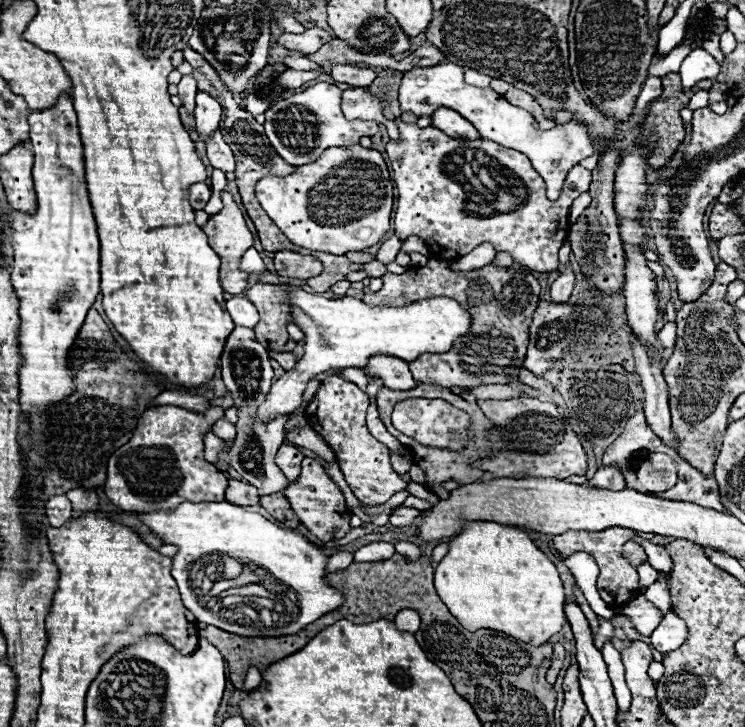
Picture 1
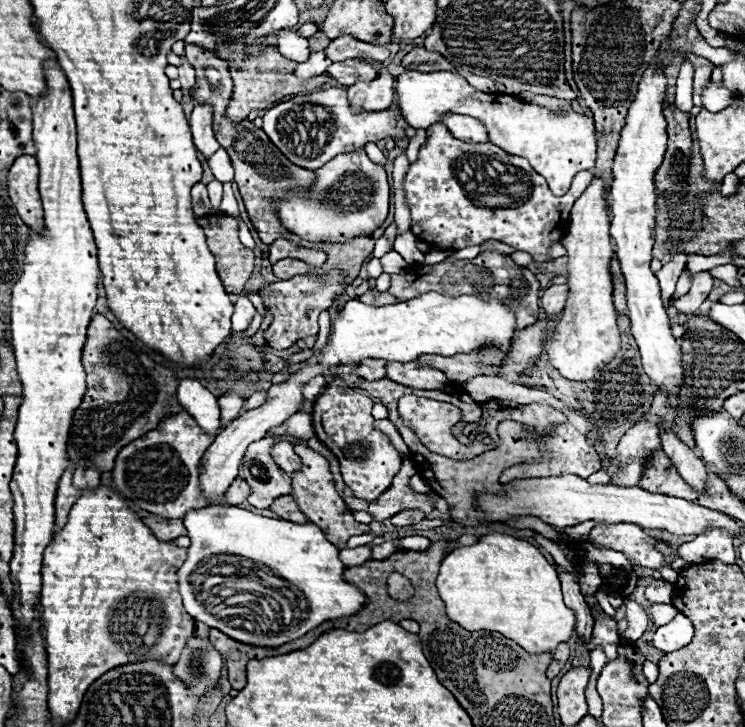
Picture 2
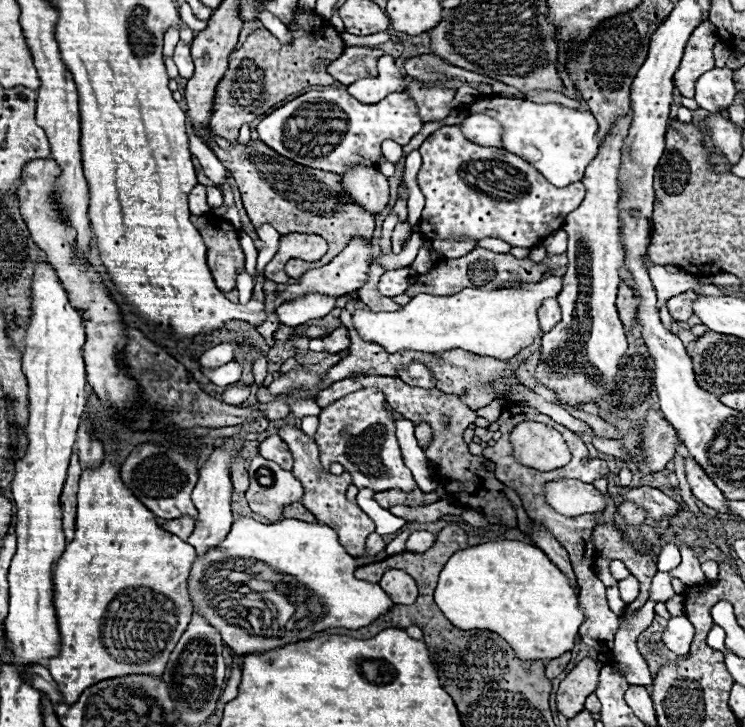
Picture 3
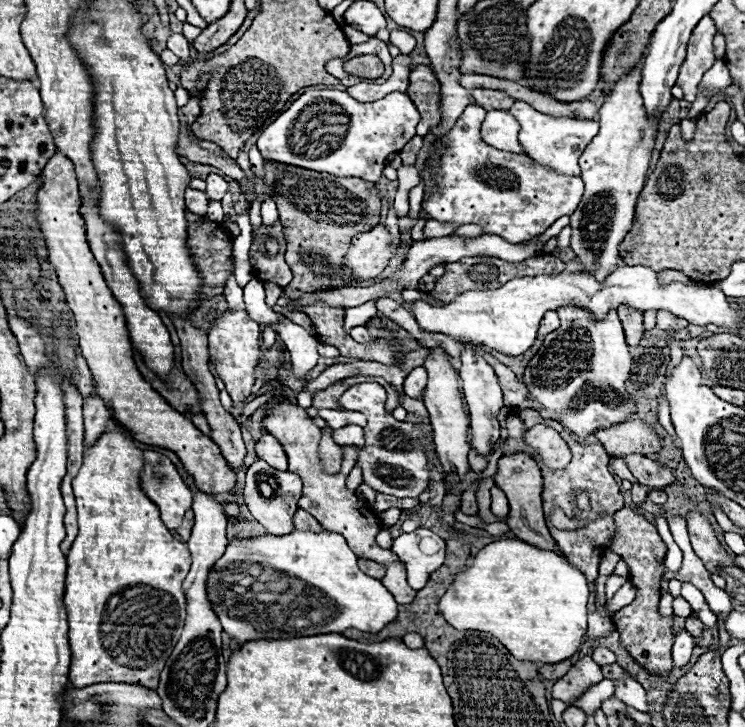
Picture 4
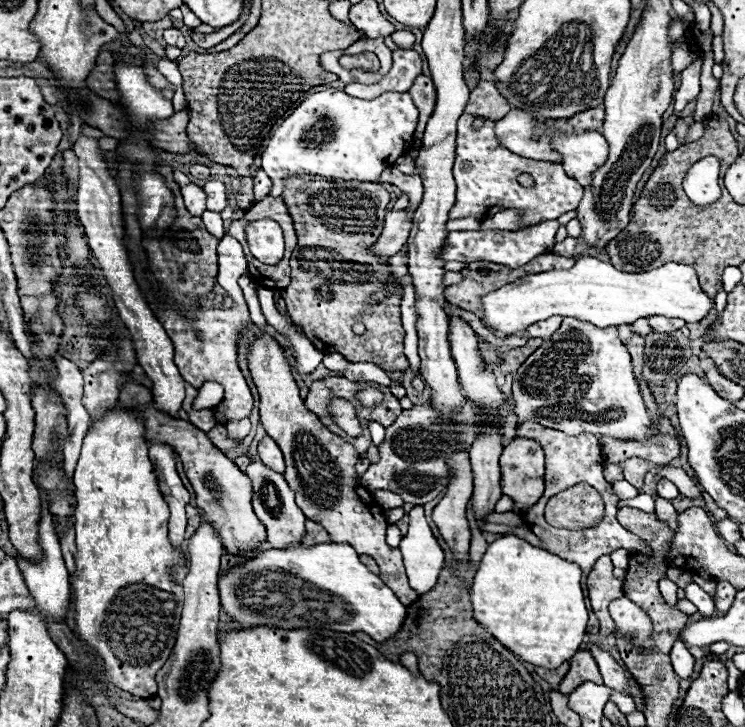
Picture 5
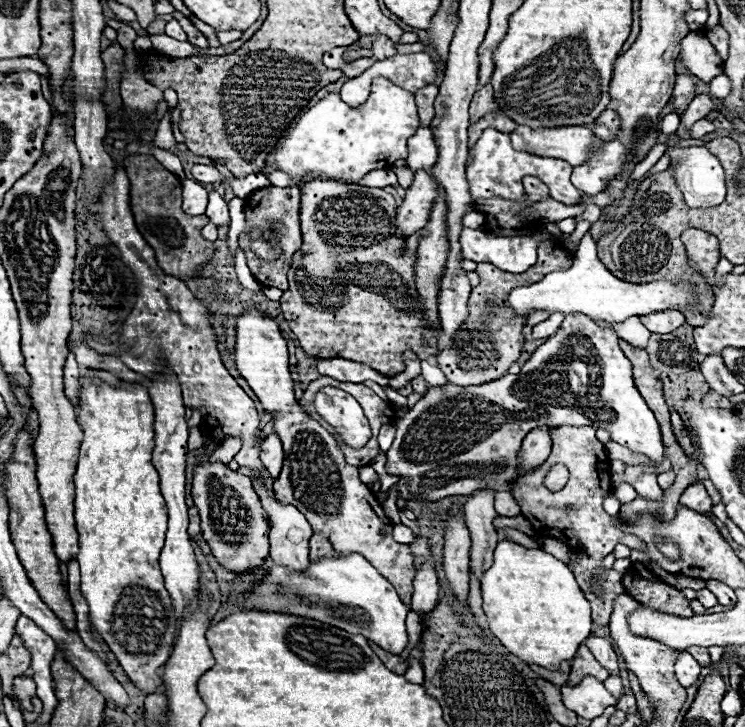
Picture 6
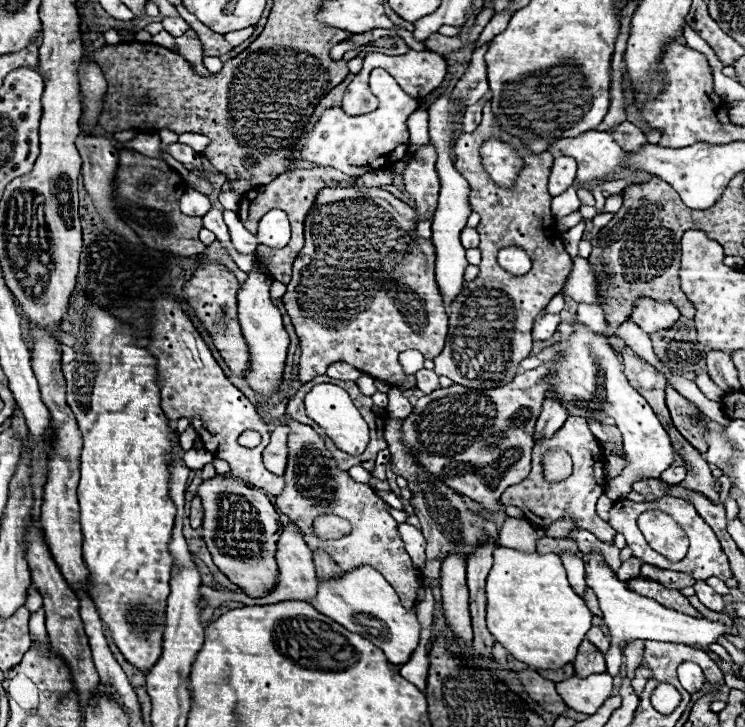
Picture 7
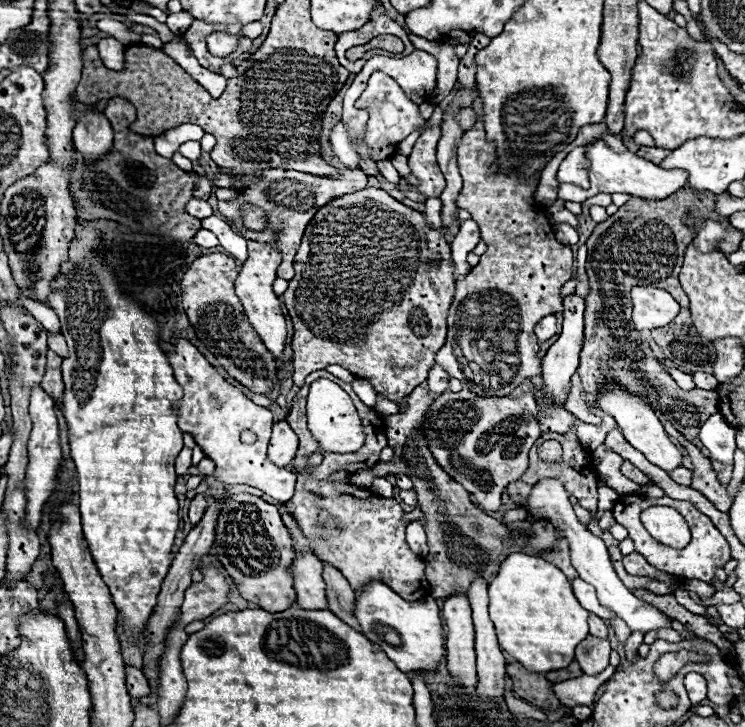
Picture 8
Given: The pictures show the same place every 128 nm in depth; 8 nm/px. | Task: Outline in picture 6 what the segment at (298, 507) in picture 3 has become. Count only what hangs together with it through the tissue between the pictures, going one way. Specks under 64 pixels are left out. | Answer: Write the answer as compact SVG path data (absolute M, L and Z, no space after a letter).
M314 534L310 538L310 560L320 560L320 556L336 556L332 544L322 534Z

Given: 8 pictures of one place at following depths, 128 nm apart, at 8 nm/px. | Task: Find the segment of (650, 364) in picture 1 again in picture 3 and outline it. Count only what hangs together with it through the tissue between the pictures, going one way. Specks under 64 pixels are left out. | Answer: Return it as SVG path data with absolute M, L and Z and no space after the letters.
M684 458L686 460L686 478L692 486L692 492L698 500L702 500L706 506L714 508L716 512L726 514L728 512L728 500L722 494L720 488L716 488L716 484L702 472L702 468L692 460L692 458Z

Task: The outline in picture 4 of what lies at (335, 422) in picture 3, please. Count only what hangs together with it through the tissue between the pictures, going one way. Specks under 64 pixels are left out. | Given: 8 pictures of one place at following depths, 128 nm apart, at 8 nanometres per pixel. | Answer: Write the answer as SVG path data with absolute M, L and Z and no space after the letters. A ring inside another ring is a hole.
M376 382L356 384L348 388L340 404L346 410L358 410L368 416L366 432L366 446L360 448L358 462L362 466L362 482L370 486L376 492L392 494L396 498L418 498L422 492L426 492L432 484L432 472L430 472L430 452L434 450L432 440L428 434L416 424L414 420L396 420L384 410L387 394L383 386ZM330 430L322 432L322 442L320 442L320 458L322 458L322 466L328 474L336 474L340 470L342 464L342 448L338 444L334 444Z

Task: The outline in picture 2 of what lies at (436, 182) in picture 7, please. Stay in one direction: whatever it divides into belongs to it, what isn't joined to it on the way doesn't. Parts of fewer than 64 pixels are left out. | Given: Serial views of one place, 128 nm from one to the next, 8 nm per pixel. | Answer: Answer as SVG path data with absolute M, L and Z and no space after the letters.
M332 270L332 272L326 272L322 276L316 276L312 272L304 274L304 276L294 276L290 280L280 280L276 284L262 288L260 298L266 306L266 310L272 312L272 324L264 332L266 344L270 348L284 350L284 348L294 346L298 340L302 340L306 336L318 334L318 324L316 324L318 314L322 310L328 310L332 306L332 302L340 294L344 294L344 290L348 286L350 284L346 280L346 274L342 270Z

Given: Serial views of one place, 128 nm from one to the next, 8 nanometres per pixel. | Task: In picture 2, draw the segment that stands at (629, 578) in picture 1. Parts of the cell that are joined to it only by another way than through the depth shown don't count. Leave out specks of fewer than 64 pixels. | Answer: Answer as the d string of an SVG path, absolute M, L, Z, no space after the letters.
M636 524L594 526L590 532L590 542L618 550L618 552L626 554L626 558L630 560L632 568L610 576L610 588L614 588L614 590L622 588L626 572L632 572L636 566L660 570L662 579L672 585L675 585L678 580L679 573L664 564L664 554L660 550L656 550L656 546L654 546L656 540L650 538L642 528L636 528Z

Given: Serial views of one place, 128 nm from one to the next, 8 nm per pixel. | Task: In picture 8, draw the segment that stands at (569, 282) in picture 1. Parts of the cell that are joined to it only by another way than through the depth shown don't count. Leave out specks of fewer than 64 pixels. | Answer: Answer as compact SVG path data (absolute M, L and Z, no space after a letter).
M544 316L538 324L536 324L536 336L540 342L550 340L556 334L556 316Z

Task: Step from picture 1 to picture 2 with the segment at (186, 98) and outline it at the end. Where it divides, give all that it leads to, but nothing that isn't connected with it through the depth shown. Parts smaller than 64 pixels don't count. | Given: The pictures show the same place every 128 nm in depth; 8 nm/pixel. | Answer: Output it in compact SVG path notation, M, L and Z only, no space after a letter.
M184 58L182 60L182 64L178 66L178 70L180 70L180 82L182 82L182 90L186 92L186 90L190 90L192 86L194 86L194 80L196 80L196 70L188 64L188 60Z

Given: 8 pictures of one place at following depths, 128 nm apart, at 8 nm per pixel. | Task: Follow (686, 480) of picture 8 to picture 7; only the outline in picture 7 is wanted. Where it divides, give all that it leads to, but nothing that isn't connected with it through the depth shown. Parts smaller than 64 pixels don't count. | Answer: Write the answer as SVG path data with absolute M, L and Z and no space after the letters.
M678 466L678 468L668 468L662 472L660 476L664 482L668 484L680 484L684 478L686 478L686 468L684 466Z

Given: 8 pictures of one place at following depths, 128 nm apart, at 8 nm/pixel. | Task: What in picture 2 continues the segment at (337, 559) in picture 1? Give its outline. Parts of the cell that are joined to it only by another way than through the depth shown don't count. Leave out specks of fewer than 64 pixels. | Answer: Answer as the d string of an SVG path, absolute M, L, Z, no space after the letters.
M358 546L358 548L346 548L340 550L340 560L348 566L348 564L362 564L368 562L372 558L372 546Z

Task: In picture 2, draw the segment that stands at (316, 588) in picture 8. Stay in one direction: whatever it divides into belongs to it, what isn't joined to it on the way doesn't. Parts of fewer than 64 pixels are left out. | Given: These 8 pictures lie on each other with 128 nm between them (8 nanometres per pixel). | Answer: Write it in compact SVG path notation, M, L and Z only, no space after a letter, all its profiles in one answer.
M276 436L252 442L242 460L244 480L250 484L248 502L262 510L268 510L276 496L288 496L292 492L290 476L270 458L270 448L274 442Z

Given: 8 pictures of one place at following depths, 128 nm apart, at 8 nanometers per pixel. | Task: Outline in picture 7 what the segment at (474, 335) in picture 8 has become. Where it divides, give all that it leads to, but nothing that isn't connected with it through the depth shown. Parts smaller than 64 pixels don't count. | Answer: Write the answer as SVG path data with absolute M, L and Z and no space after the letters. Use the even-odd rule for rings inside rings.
M490 100L484 103L480 126L470 134L462 134L454 152L454 166L470 184L470 208L472 212L480 214L478 234L482 262L480 274L472 282L464 282L460 296L450 306L448 332L458 334L448 334L444 350L434 358L434 372L452 378L456 384L464 384L466 388L500 388L500 384L508 384L508 380L518 374L520 362L528 358L532 350L532 324L544 312L552 296L560 292L572 270L570 254L564 250L564 244L556 232L552 232L552 196L546 190L546 182L554 158L550 152L533 155L521 139L502 132L492 116ZM488 136L496 136L511 143L523 157L524 167L512 188L500 188L498 184L492 184L484 172L484 166L480 164L480 144L484 144ZM508 246L520 246L532 258L532 268L526 274L510 274L498 264L498 252Z

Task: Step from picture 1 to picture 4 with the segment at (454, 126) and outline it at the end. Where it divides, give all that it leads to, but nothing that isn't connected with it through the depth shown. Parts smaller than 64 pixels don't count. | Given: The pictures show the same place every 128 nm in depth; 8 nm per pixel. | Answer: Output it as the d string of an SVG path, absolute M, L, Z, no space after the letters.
M494 110L494 112L488 112L482 124L482 138L486 144L498 150L522 154L524 148L520 148L518 144L518 130L520 130L520 124L516 118L512 118L502 110Z

